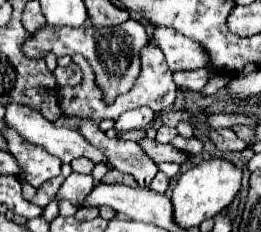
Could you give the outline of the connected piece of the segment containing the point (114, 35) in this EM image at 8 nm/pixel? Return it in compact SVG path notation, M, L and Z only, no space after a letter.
M128 19L126 23L118 27L106 27L106 29L96 29L96 27L52 27L44 25L38 31L34 31L26 43L22 45L24 55L28 59L44 59L48 53L54 53L56 57L62 55L84 55L88 63L94 67L96 73L96 83L104 93L104 101L112 103L118 95L128 93L140 73L140 47L148 43L144 25L140 21Z

